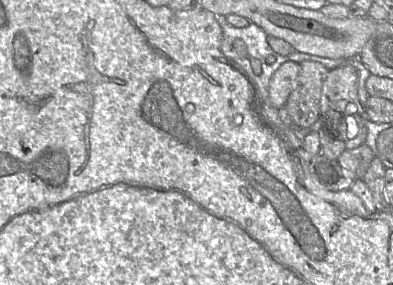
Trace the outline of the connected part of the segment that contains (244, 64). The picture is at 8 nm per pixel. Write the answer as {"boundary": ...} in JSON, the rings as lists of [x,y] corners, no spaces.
{"boundary":[[[221,20],[222,26],[222,43],[221,51],[224,56],[240,67],[247,77],[250,79],[251,83],[255,89],[255,97],[257,100],[258,107],[262,107],[265,110],[265,113],[269,116],[272,122],[277,126],[277,130],[280,130],[284,135],[284,140],[287,141],[288,145],[296,150],[302,146],[302,141],[297,137],[293,132],[293,129],[290,129],[286,124],[283,123],[279,116],[279,109],[276,109],[269,100],[269,83],[271,77],[278,70],[278,68],[287,61],[294,61],[300,64],[303,61],[313,61],[318,62],[324,65],[329,70],[338,68],[347,64],[351,64],[355,67],[358,77],[358,98],[360,104],[364,107],[368,97],[370,97],[366,91],[365,83],[367,78],[371,75],[367,67],[359,61],[359,59],[329,59],[319,56],[314,56],[302,52],[294,51],[290,55],[282,56],[275,53],[268,44],[268,35],[266,32],[254,23],[250,23],[247,27],[237,28],[226,21]]]}

